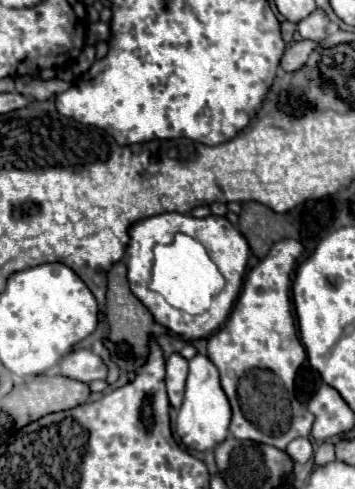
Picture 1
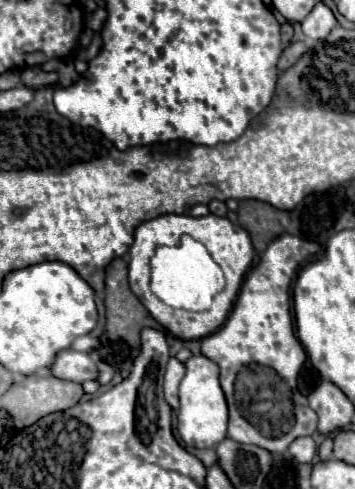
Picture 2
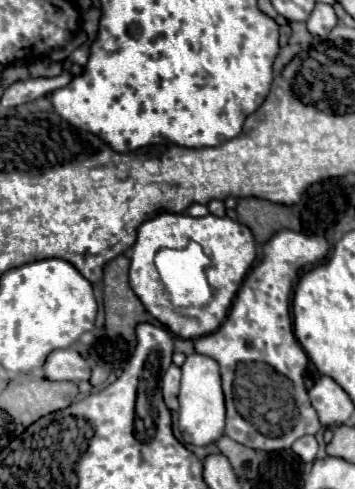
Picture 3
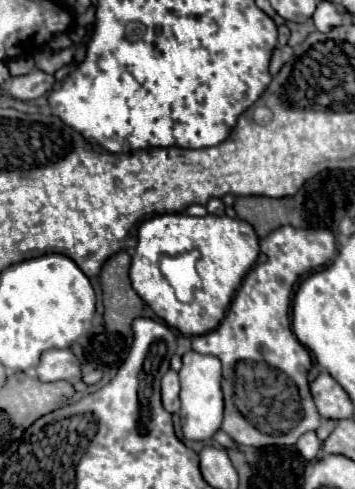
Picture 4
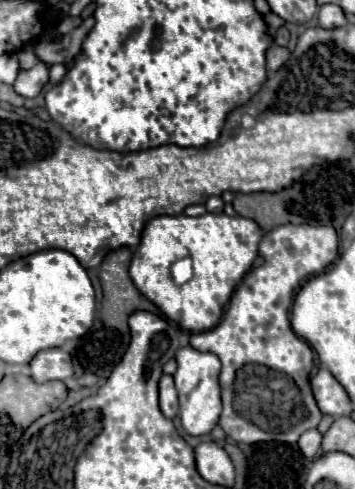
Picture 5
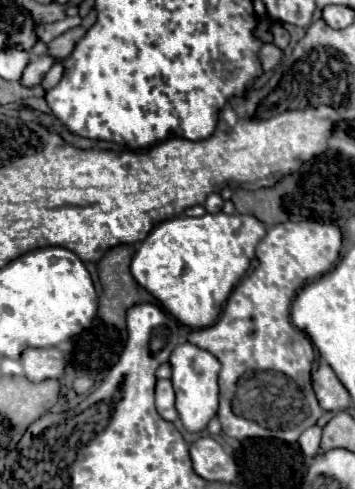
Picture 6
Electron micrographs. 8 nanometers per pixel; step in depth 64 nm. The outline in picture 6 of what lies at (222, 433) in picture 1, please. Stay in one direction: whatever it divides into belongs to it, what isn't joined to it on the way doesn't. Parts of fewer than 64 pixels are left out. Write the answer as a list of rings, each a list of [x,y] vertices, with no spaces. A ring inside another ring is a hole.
[[[184,342],[174,348],[170,356],[172,366],[172,384],[176,392],[176,410],[180,414],[180,420],[186,430],[200,432],[206,428],[210,418],[218,410],[218,374],[220,374],[220,362],[206,350]]]

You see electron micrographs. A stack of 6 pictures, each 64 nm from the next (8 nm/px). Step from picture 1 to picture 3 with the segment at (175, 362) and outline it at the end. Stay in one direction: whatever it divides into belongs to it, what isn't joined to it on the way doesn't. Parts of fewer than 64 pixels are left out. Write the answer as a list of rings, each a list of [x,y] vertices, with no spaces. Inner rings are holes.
[[[172,364],[172,366],[166,370],[164,380],[162,380],[164,402],[166,402],[168,410],[172,410],[172,412],[178,410],[178,390],[180,390],[180,368]]]

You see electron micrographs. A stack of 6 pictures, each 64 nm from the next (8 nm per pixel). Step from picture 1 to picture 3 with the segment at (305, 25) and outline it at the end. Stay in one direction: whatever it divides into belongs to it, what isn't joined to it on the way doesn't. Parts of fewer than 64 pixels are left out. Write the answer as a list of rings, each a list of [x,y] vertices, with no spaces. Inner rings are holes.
[[[318,2],[308,18],[308,30],[316,36],[326,36],[338,24],[338,16],[330,4]]]

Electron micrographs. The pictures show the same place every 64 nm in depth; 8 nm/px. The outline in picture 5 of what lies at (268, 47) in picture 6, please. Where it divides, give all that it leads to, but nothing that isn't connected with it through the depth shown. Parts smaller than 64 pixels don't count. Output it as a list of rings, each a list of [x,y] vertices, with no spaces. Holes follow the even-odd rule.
[[[272,44],[272,46],[266,50],[266,70],[268,70],[268,72],[276,72],[276,70],[288,60],[288,56],[290,56],[290,52],[288,52],[286,48]]]

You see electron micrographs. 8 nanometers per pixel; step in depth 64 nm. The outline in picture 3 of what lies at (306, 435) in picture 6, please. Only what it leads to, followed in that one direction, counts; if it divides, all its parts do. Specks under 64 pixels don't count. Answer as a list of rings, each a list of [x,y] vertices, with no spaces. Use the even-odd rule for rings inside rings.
[[[302,436],[300,440],[294,442],[292,450],[300,456],[303,462],[312,462],[318,454],[318,440],[314,436]]]

